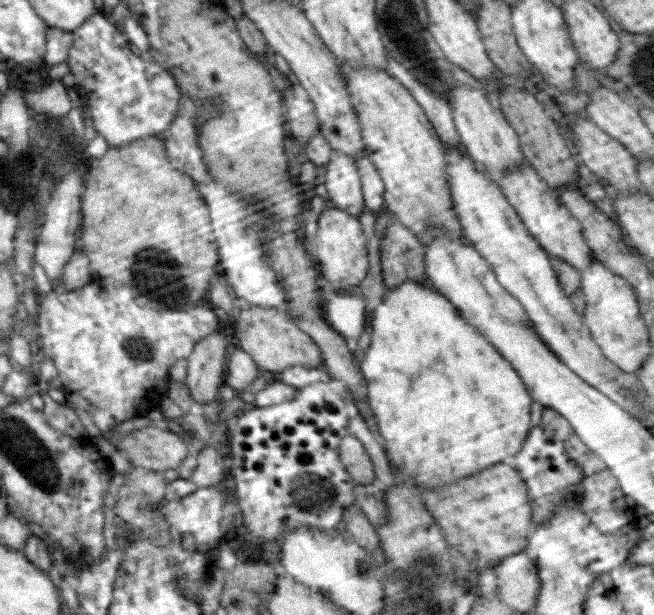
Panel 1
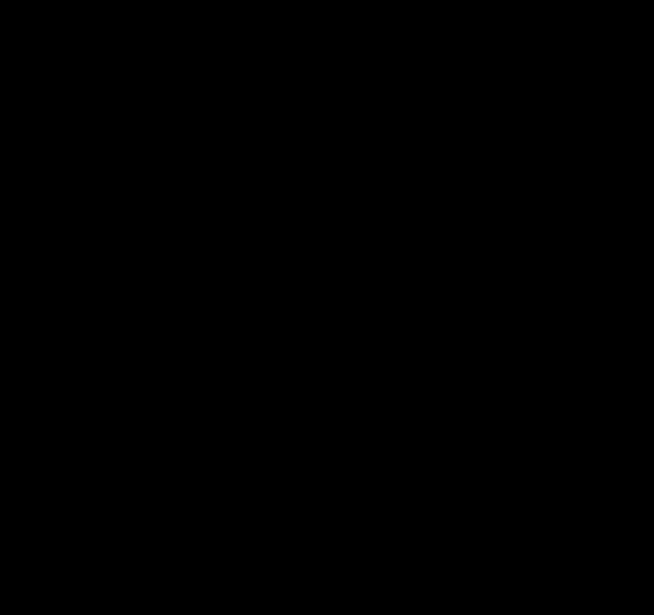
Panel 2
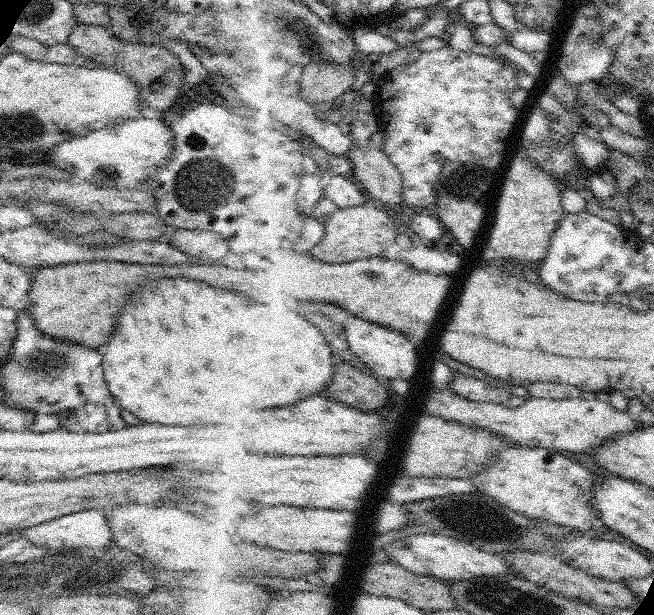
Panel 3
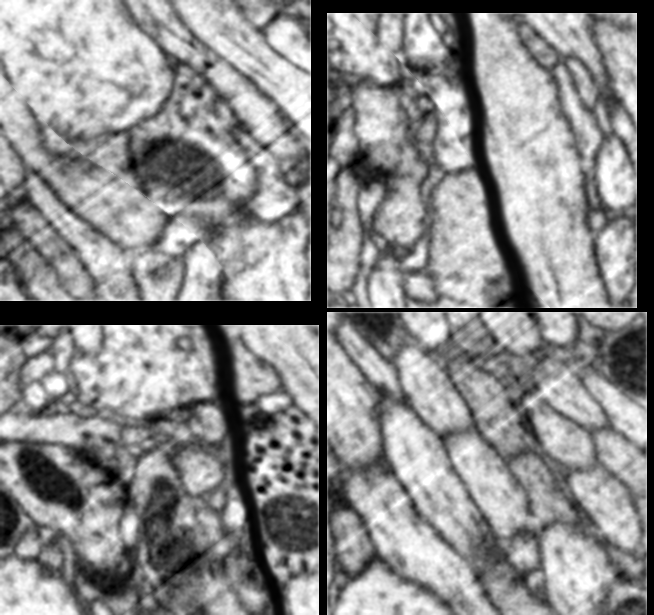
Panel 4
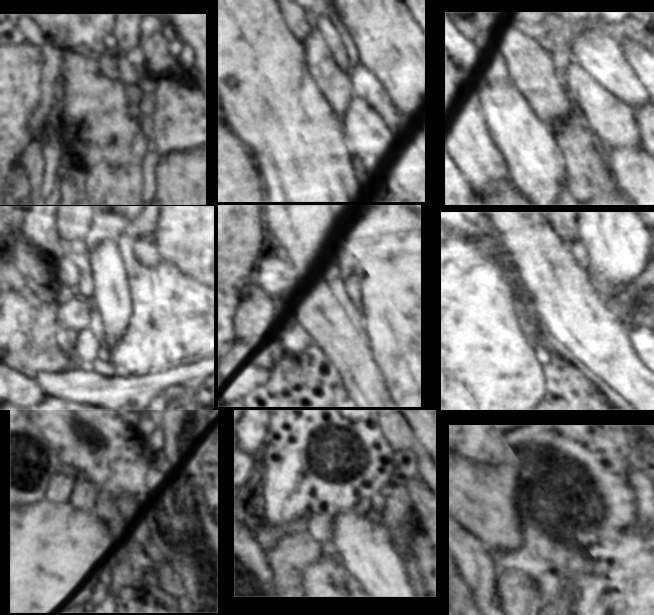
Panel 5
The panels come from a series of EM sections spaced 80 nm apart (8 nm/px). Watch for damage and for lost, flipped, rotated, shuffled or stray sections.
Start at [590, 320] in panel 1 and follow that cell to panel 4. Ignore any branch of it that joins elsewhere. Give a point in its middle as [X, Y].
[578, 571]

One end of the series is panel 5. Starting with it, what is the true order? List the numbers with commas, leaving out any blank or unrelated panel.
5, 4, 3, 1

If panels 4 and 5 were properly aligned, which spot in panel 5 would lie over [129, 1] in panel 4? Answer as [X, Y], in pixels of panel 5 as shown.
[502, 300]

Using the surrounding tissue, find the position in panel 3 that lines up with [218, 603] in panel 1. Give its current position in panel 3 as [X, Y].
[171, 41]

